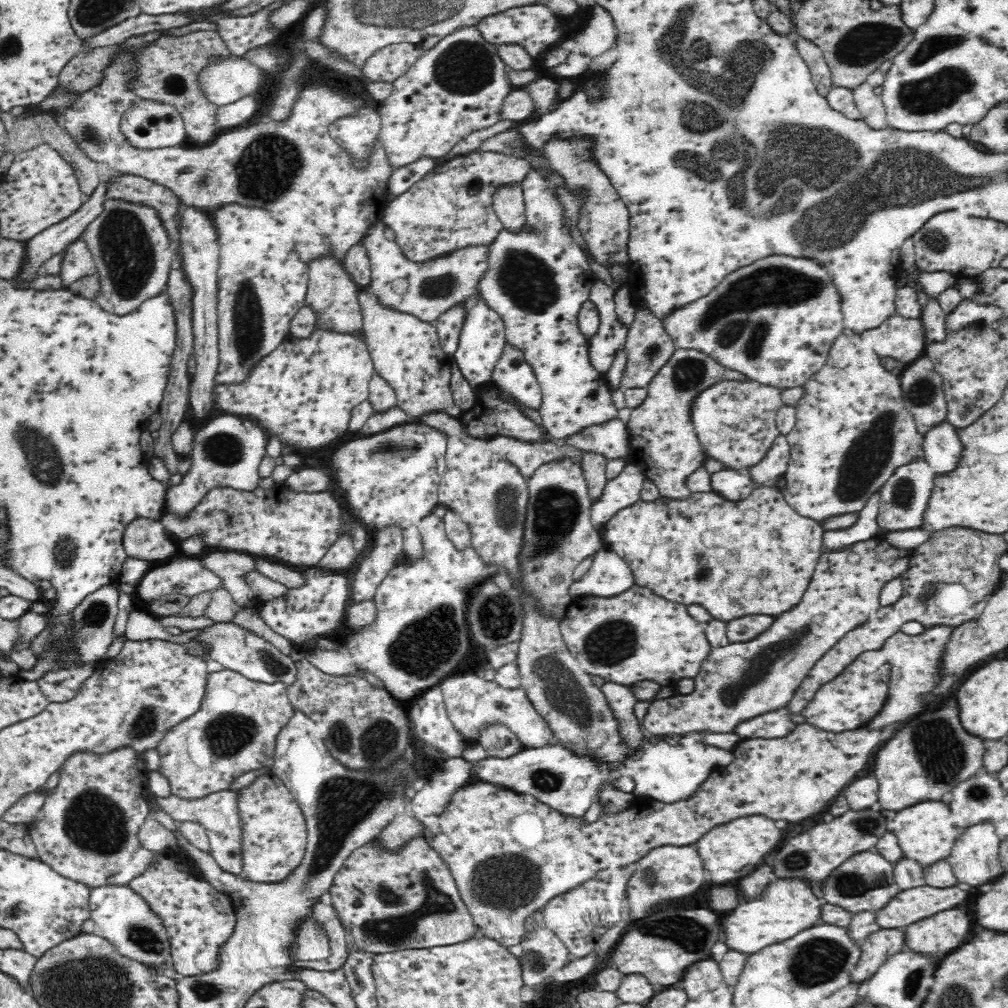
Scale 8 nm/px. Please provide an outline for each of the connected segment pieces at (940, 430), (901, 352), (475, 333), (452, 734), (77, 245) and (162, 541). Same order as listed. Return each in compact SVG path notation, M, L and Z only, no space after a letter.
M944 420L932 425L923 434L922 458L932 468L932 486L936 474L948 474L956 468L957 460L960 460L961 446L955 430Z
M892 315L880 326L859 335L879 357L891 356L906 365L924 354L926 340L921 319Z
M481 298L468 305L459 336L459 345L452 357L474 390L482 383L491 380L491 374L500 360L506 344L505 324L500 315L494 312Z
M437 685L429 686L416 698L405 704L413 736L438 751L451 756L461 756L467 742L453 730Z
M73 240L65 246L63 251L64 254L62 254L62 262L60 262L60 272L58 274L62 289L68 289L70 284L78 282L80 278L94 274L93 258L84 241Z
M132 520L123 536L123 547L130 558L158 562L178 554L174 543L166 537L166 528L158 520Z

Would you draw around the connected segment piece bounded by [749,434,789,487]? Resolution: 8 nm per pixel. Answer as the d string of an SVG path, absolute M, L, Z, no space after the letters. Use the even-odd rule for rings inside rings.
M779 434L759 463L750 467L749 479L756 484L774 487L777 478L785 474L788 466L789 446L785 435Z

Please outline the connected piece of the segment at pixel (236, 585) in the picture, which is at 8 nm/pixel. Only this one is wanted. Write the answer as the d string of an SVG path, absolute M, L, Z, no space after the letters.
M207 549L202 562L204 567L223 578L223 588L229 591L232 601L242 609L250 609L254 592L244 582L244 573L256 572L253 555L228 549Z

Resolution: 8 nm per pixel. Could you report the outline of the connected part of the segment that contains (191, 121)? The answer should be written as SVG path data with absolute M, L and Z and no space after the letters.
M198 30L180 36L165 34L148 48L140 50L138 54L140 76L131 85L143 100L154 100L174 107L184 122L186 135L202 144L208 144L222 134L214 127L218 107L208 103L206 97L202 97L200 93L200 86L195 84L197 72L214 55L230 55L228 47L216 31Z

